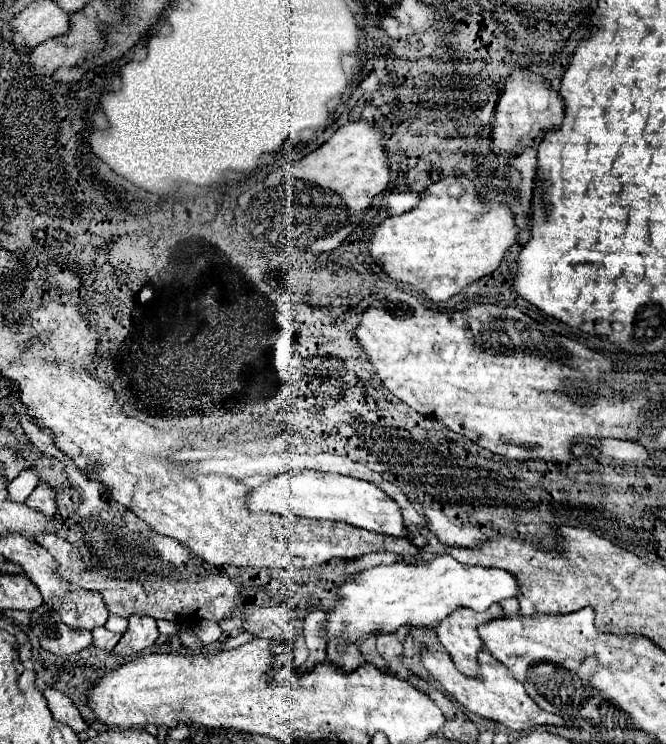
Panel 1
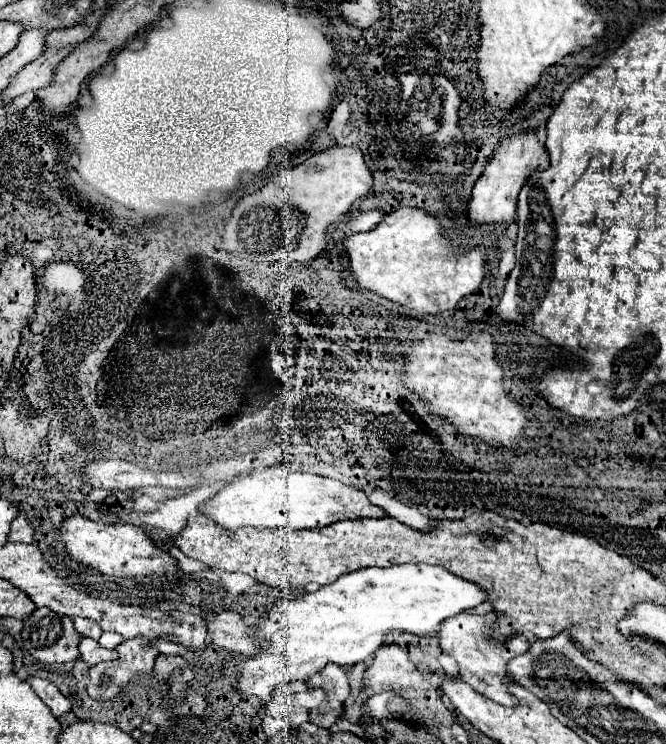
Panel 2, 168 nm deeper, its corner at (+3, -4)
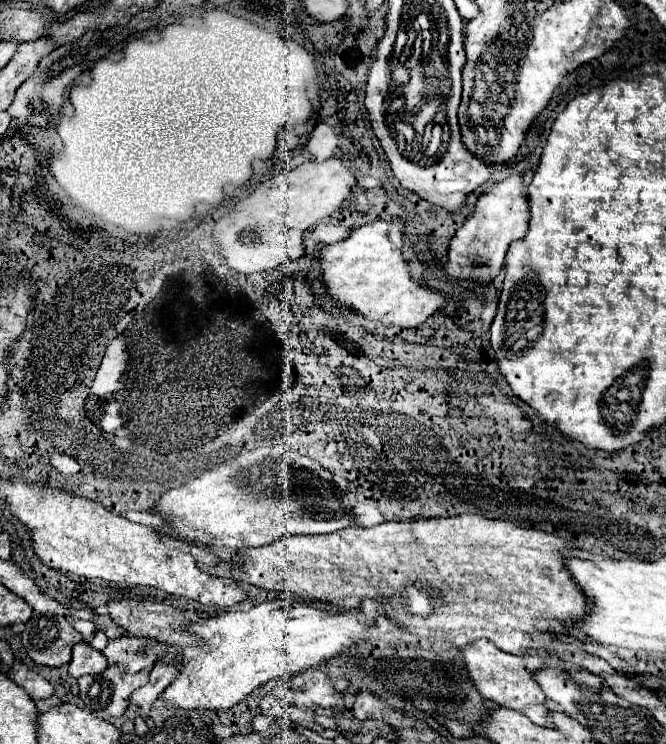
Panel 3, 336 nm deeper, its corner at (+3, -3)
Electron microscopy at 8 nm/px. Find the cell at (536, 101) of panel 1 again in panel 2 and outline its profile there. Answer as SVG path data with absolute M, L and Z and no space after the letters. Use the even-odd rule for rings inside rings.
M536 129L522 131L522 133L500 139L498 145L494 147L492 157L488 159L484 167L484 173L478 177L472 189L470 209L468 209L470 221L474 223L512 223L514 213L516 213L518 193L524 181L530 177L532 171L546 169L546 167L548 167L548 151L544 143L540 141L540 135Z

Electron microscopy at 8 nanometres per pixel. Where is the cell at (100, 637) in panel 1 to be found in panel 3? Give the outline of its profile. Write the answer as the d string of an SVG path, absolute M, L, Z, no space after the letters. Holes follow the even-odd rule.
M76 644L72 648L72 660L70 660L70 666L68 666L68 674L72 678L80 678L80 676L98 676L104 668L106 668L106 658L98 652L98 650L92 650L90 646L86 644Z

